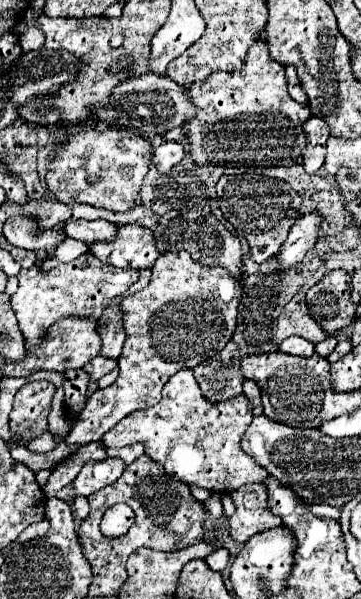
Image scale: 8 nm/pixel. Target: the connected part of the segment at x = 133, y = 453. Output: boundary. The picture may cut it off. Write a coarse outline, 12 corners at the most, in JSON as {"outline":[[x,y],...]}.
{"outline":[[141,442],[125,448],[107,448],[107,456],[125,464],[135,462],[145,454]]}

